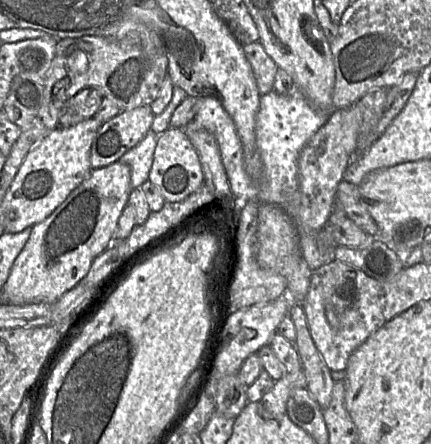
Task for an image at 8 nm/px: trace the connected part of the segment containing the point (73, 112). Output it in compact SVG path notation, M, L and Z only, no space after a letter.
M86 88L71 97L59 112L59 127L70 128L91 119L98 111L103 96L95 88Z

